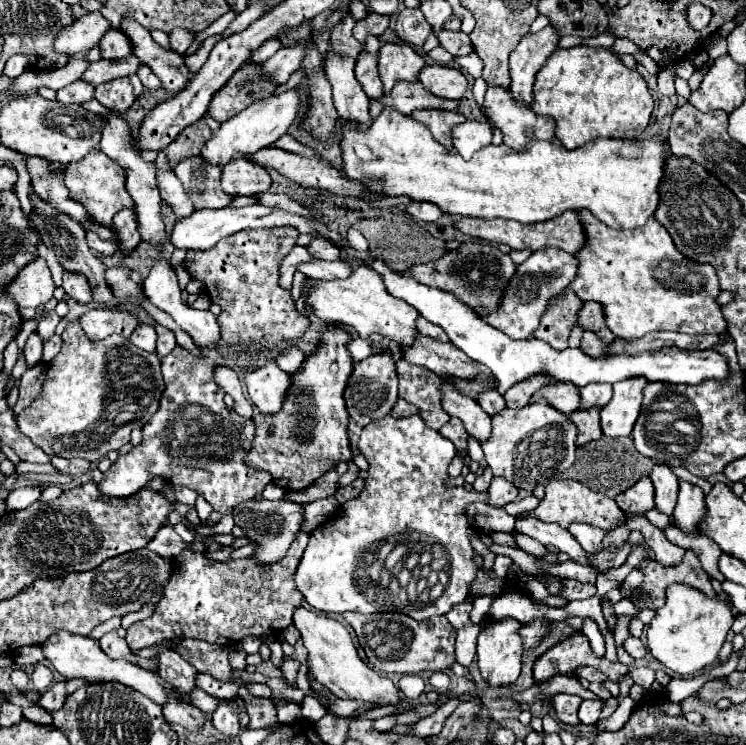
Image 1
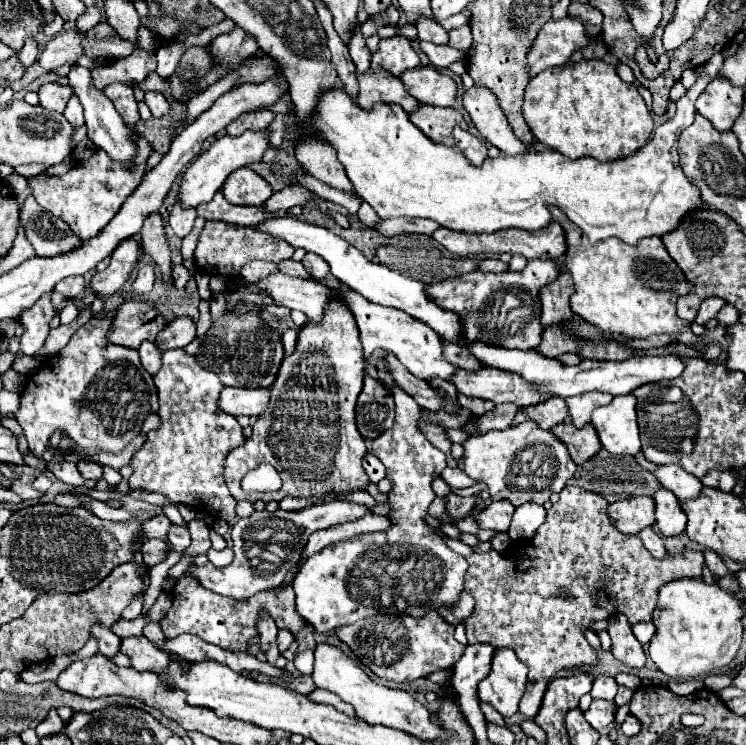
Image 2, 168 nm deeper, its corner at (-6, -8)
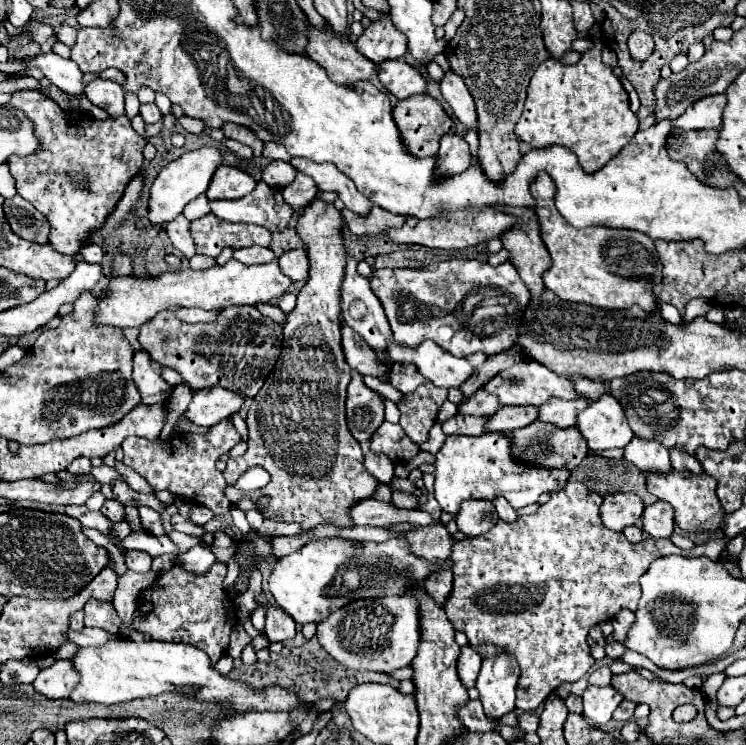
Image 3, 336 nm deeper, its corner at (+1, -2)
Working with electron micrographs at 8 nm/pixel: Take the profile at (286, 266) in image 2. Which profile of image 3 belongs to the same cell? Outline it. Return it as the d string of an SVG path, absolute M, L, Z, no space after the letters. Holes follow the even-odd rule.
M252 246L252 248L240 248L234 252L234 260L242 264L262 264L262 262L272 262L276 260L274 252L270 248L262 246Z

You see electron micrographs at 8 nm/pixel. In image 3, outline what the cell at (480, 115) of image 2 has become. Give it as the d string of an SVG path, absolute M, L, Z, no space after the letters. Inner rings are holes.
M448 70L440 82L440 92L444 96L444 100L450 104L454 116L466 126L466 128L476 128L476 106L474 100L468 92L468 88L464 86L464 80L454 74L452 70Z

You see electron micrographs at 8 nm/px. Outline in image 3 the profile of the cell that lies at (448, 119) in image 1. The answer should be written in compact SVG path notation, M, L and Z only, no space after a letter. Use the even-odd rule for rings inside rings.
M418 94L418 96L410 96L406 100L400 100L392 110L392 118L400 130L400 136L404 138L404 146L408 148L408 152L412 156L418 156L418 158L434 156L438 150L440 138L444 134L454 132L454 122L448 118L448 114L442 110L442 106L426 94Z

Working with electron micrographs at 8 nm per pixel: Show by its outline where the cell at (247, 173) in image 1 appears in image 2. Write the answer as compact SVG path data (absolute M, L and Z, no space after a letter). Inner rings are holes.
M251 168L235 170L223 184L223 194L231 204L241 206L261 206L271 198L271 186Z

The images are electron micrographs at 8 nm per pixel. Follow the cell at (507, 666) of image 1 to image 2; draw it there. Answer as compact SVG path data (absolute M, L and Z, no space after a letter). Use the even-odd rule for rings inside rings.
M497 648L491 672L479 682L479 700L493 706L501 716L513 716L527 684L527 666L509 648Z

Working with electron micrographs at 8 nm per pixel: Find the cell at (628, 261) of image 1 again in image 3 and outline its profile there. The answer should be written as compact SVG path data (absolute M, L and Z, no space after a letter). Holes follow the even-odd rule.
M540 172L534 178L530 192L536 200L540 236L552 258L550 270L542 276L548 290L568 302L586 302L602 308L628 308L632 304L638 304L644 310L656 308L652 286L662 280L662 266L652 238L624 228L612 230L608 226L594 226L576 230L574 226L568 226L554 206L556 186L546 172Z

